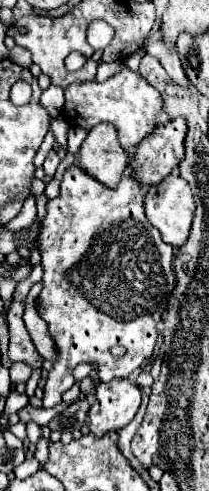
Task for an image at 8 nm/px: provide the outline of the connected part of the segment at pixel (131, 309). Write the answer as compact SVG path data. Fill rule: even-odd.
M73 164L63 174L59 196L47 204L47 216L39 234L43 288L37 296L37 312L49 326L51 338L57 346L57 360L47 376L43 398L45 408L61 402L61 394L71 388L71 372L77 364L95 362L99 366L101 382L111 382L127 378L153 354L157 340L155 324L167 308L175 276L171 274L173 248L161 240L157 228L147 220L143 208L145 194L145 184L131 174L123 176L117 188L110 189L89 176L81 166ZM113 346L123 346L125 354L113 356Z

